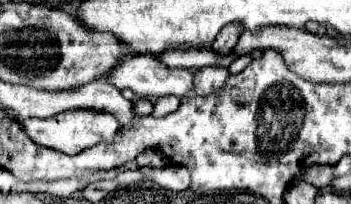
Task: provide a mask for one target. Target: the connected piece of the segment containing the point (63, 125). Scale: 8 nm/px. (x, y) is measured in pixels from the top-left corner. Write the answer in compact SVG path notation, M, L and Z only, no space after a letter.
M71 109L71 111L63 111L55 117L49 119L25 119L21 123L23 131L37 143L43 147L51 147L57 151L63 151L67 155L77 155L79 151L93 147L97 143L113 143L119 125L113 113L105 113L105 111L91 111L91 109Z

